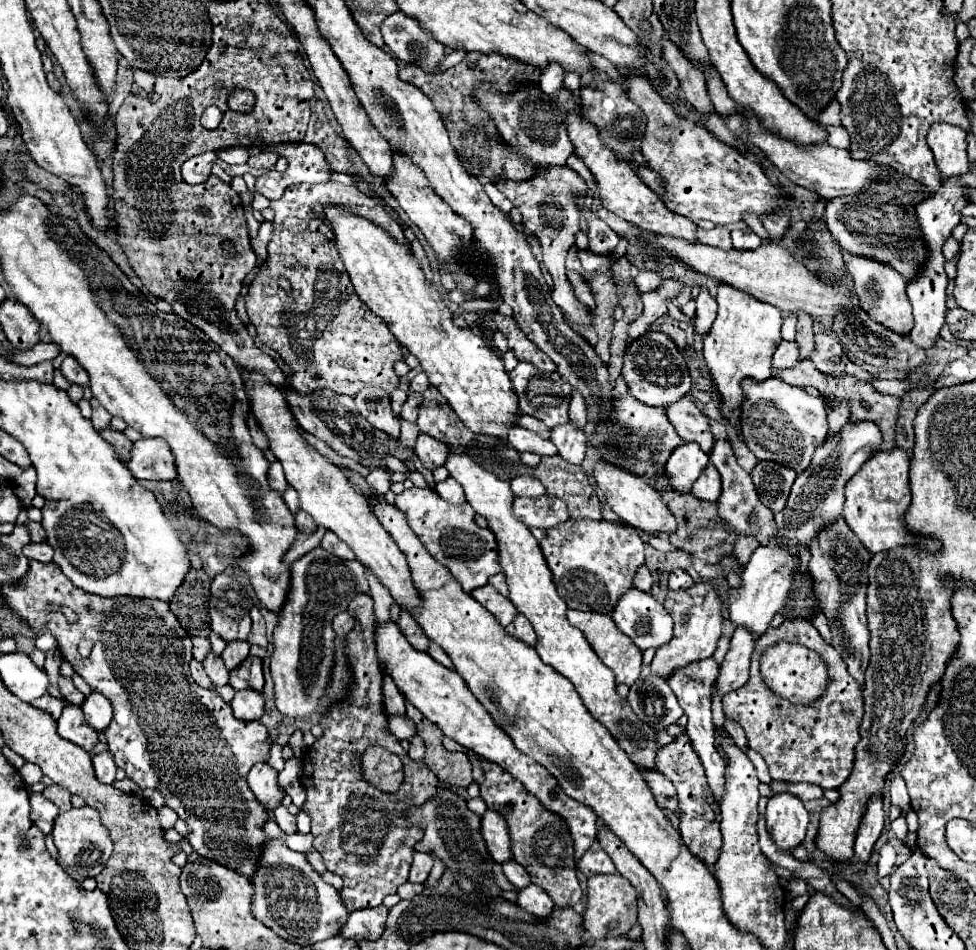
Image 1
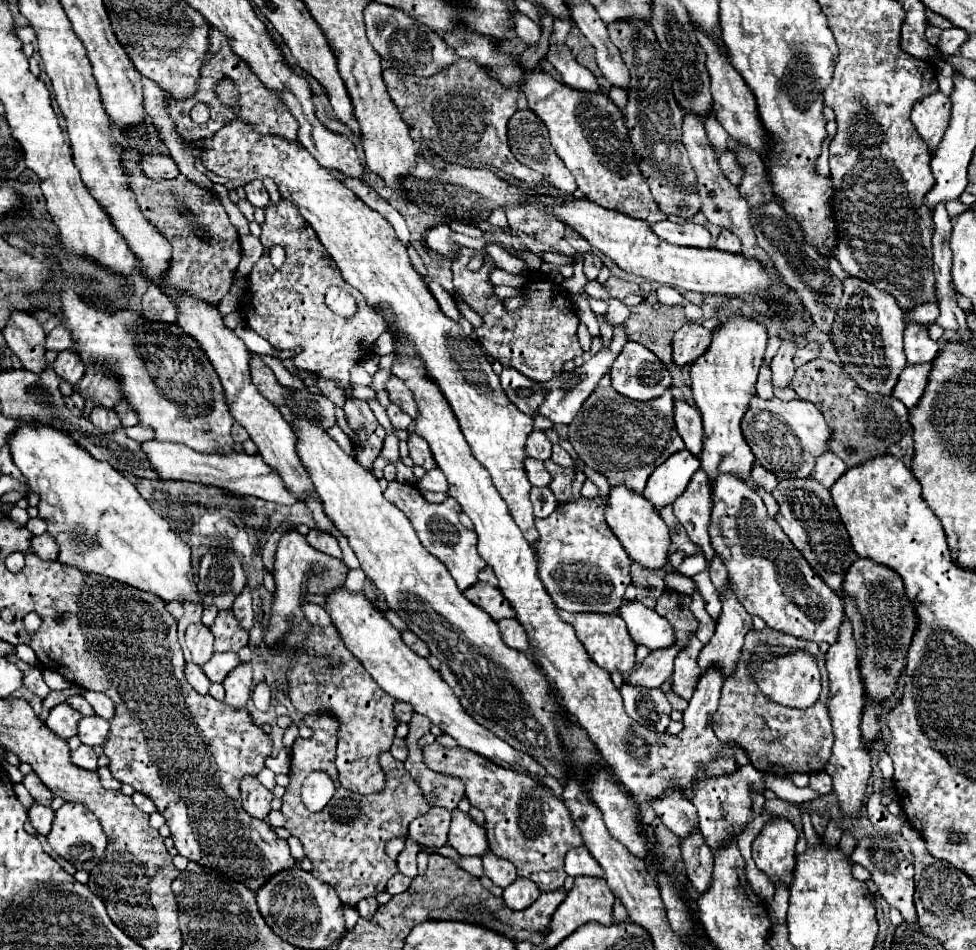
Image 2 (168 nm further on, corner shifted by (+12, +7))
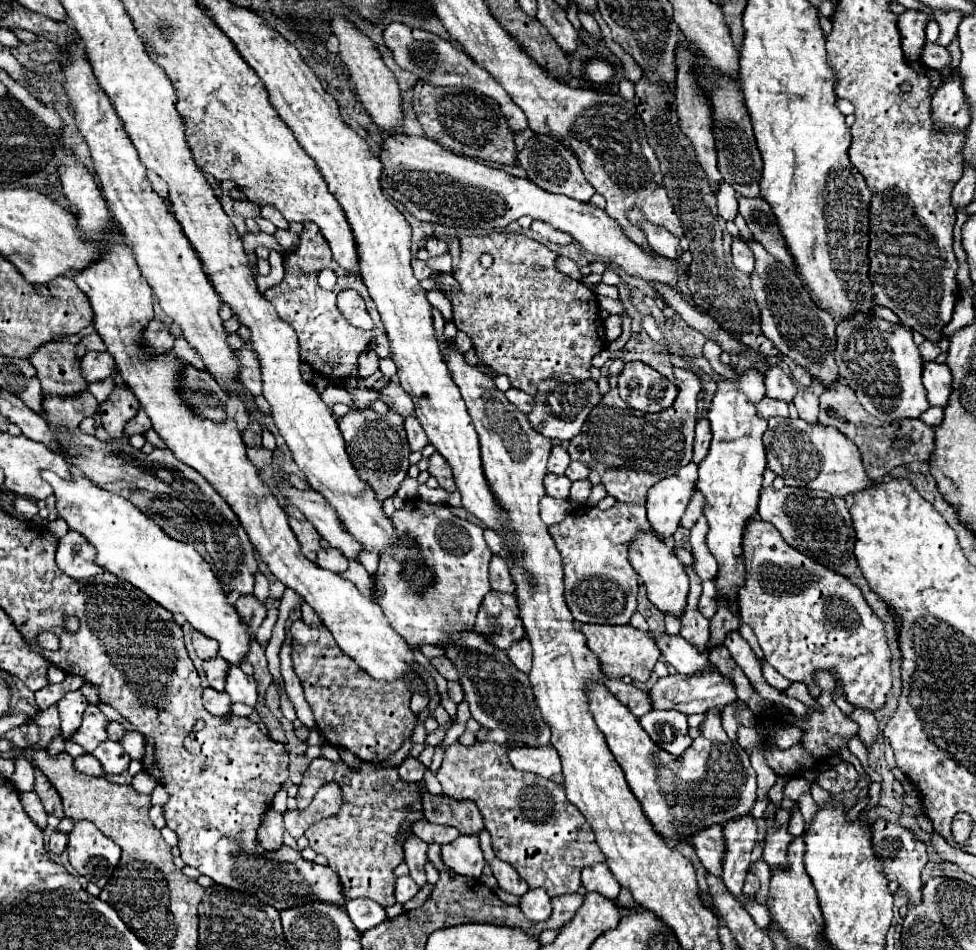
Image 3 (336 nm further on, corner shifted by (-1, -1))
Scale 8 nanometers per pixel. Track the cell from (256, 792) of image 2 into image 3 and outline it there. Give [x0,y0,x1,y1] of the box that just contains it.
[258,808,284,850]

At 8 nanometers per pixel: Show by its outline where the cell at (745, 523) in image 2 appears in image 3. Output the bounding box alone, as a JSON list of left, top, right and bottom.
[740,516,892,712]

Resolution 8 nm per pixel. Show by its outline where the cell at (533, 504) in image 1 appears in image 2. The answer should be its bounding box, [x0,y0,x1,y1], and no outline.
[531,488,557,518]

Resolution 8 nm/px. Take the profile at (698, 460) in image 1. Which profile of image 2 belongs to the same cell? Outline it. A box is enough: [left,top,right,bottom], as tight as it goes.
[643,450,701,510]

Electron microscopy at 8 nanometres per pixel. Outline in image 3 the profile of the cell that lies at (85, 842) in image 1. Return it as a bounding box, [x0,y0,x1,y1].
[66,820,120,888]

